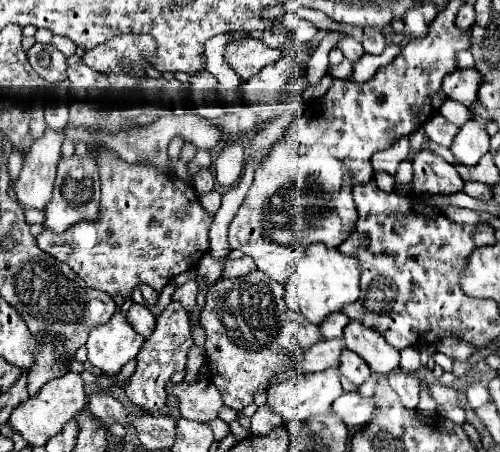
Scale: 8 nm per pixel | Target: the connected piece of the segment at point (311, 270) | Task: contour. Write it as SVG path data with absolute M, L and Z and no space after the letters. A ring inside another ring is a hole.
M320 242L310 244L296 266L296 274L284 286L284 300L290 310L300 312L308 322L320 324L328 314L338 312L344 304L358 300L360 272L362 268L356 258L344 256L340 250L330 250Z

